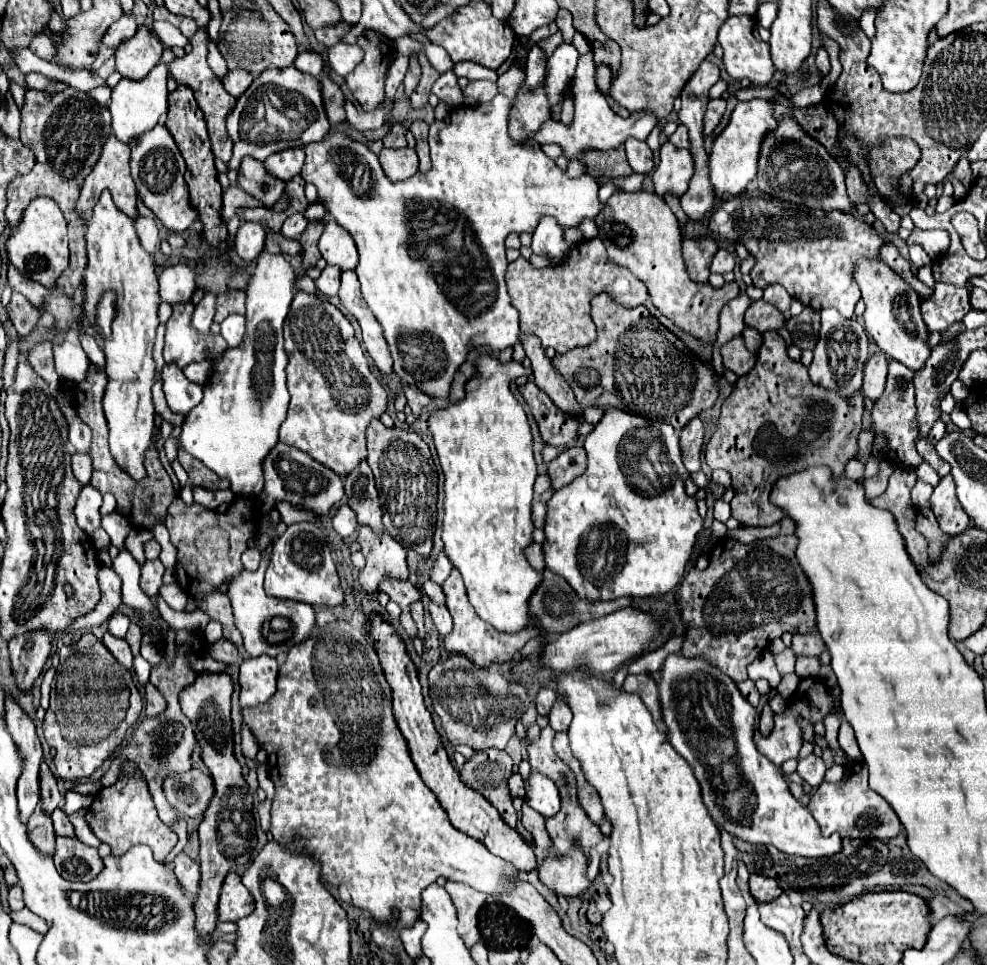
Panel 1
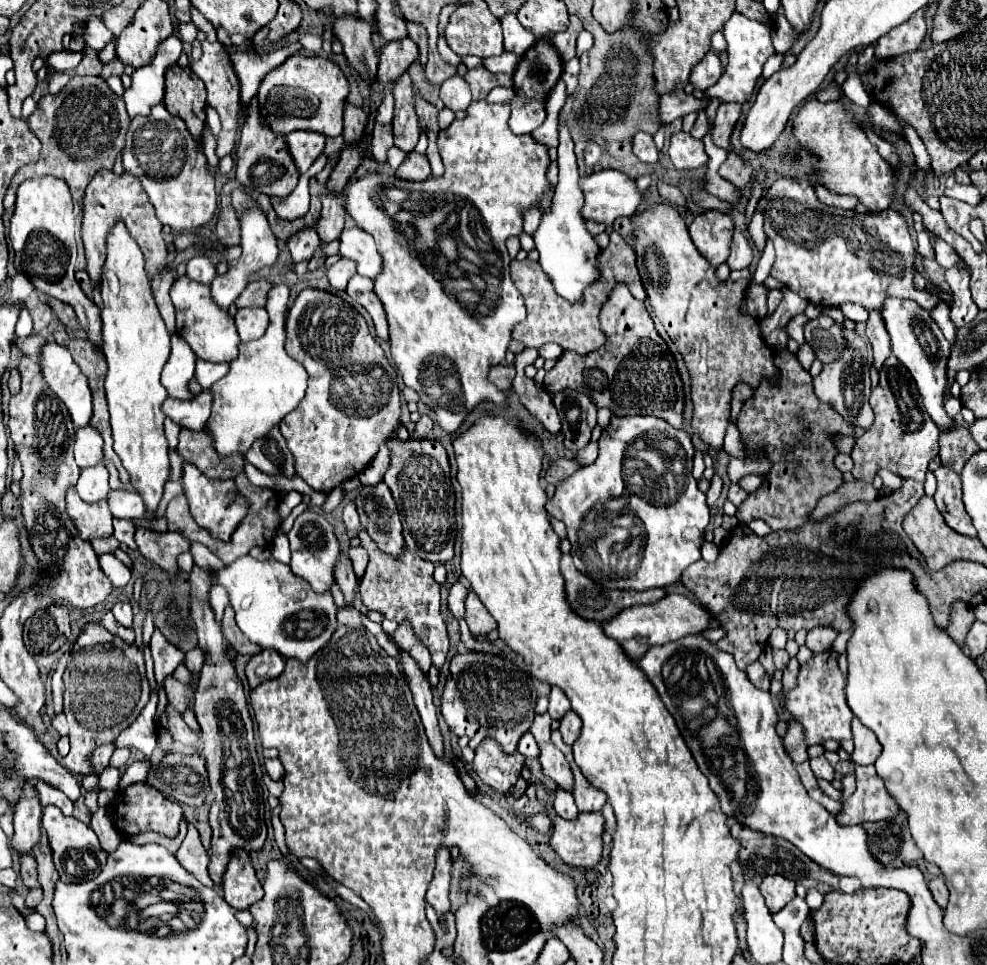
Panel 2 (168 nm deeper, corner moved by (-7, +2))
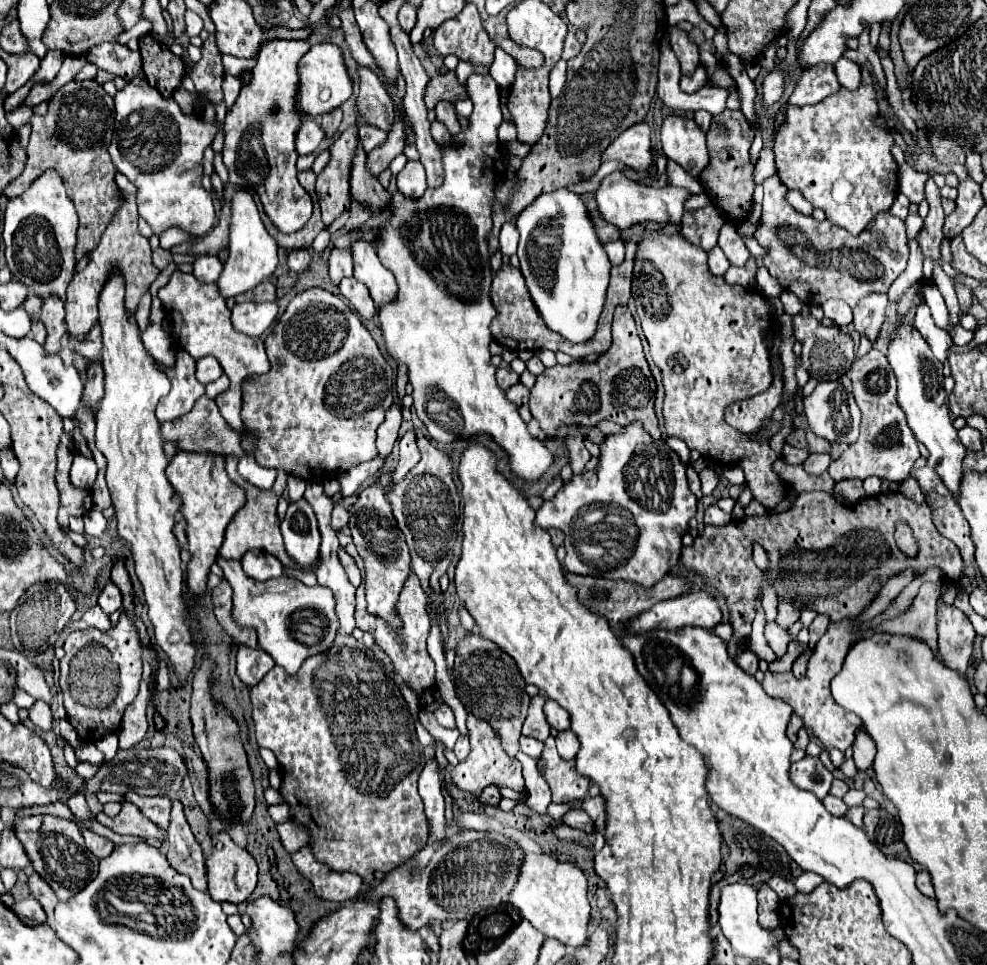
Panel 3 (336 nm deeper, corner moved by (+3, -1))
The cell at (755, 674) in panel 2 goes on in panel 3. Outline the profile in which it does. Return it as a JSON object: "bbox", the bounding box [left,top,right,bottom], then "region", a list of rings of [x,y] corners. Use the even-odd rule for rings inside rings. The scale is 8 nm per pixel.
{"bbox":[736,650,758,676],"region":[[[744,650],[736,660],[738,660],[738,666],[742,666],[742,670],[746,670],[746,674],[754,676],[758,672],[758,656],[752,650]]]}

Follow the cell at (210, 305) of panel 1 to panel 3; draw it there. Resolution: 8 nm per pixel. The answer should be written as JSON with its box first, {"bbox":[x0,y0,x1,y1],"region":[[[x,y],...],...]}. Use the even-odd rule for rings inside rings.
{"bbox":[216,190,278,298],"region":[[[236,190],[230,200],[230,214],[230,256],[216,282],[222,298],[232,298],[246,290],[252,290],[264,278],[272,276],[278,266],[278,244],[266,232],[254,198],[250,194],[238,194]]]}

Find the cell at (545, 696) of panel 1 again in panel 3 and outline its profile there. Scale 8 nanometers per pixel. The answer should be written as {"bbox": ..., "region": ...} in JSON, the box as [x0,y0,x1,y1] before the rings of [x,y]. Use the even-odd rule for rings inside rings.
{"bbox":[546,698,570,730],"region":[[[550,698],[546,700],[546,720],[556,730],[570,728],[570,716],[568,716],[568,712],[562,706],[558,706],[554,700],[550,700]]]}

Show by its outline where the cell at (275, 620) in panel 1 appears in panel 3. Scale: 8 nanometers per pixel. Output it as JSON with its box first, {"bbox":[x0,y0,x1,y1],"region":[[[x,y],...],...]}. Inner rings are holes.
{"bbox":[218,558,338,674],"region":[[[218,558],[218,564],[232,586],[232,620],[240,628],[254,628],[258,634],[258,646],[266,650],[288,674],[296,674],[306,658],[332,646],[338,626],[332,590],[322,586],[308,588],[294,578],[270,578],[266,582],[256,582],[246,576],[238,560]]]}

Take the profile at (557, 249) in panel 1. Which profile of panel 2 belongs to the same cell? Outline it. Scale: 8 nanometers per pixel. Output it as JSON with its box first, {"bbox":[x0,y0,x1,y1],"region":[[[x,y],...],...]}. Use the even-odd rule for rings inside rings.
{"bbox":[534,127,600,303],"region":[[[560,127],[560,145],[558,145],[558,167],[560,167],[560,181],[554,189],[554,197],[550,209],[542,215],[540,225],[536,229],[534,243],[536,251],[540,253],[540,267],[546,277],[552,281],[558,295],[562,295],[570,303],[578,303],[584,299],[584,289],[600,279],[600,247],[596,239],[588,233],[586,221],[582,217],[584,207],[584,193],[578,185],[578,165],[574,155],[574,143],[568,135],[566,127]]]}

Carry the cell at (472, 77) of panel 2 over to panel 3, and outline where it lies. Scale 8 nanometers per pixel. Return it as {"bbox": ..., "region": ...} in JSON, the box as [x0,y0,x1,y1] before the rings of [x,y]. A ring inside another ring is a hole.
{"bbox":[424,70,468,110],"region":[[[450,70],[446,74],[438,74],[436,78],[432,78],[428,82],[424,102],[426,102],[426,108],[432,110],[436,106],[436,102],[440,102],[440,100],[456,102],[456,100],[466,100],[466,98],[468,98],[466,86],[460,84],[458,78],[456,78],[456,72]]]}

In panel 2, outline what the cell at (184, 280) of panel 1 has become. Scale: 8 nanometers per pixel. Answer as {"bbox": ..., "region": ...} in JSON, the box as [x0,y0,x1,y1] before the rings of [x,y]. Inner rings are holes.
{"bbox":[186,255,216,285],"region":[[[200,255],[200,257],[194,257],[194,259],[188,261],[188,271],[186,273],[192,279],[196,279],[198,283],[206,283],[208,285],[216,277],[216,265],[208,257]]]}

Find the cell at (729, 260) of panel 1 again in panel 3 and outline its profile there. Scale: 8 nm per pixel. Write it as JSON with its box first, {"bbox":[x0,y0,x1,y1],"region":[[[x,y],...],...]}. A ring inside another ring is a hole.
{"bbox":[718,224,750,266],"region":[[[732,224],[722,226],[718,246],[724,250],[724,254],[726,254],[726,258],[730,260],[732,266],[744,266],[746,260],[750,258],[750,252],[746,250],[740,234],[736,232],[736,228]]]}

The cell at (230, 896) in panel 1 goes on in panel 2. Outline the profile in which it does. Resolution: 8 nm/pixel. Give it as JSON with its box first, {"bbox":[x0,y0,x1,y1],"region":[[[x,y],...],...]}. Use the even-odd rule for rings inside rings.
{"bbox":[222,857,262,909],"region":[[[230,857],[222,877],[224,901],[234,909],[248,909],[262,899],[262,883],[256,877],[252,865],[240,865],[238,857]]]}

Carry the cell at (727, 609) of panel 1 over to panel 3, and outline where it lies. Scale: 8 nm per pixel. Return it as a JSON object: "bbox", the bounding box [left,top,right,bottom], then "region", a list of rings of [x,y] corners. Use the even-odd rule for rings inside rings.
{"bbox":[680,492,964,658],"region":[[[802,492],[798,496],[798,500],[800,502],[792,510],[786,510],[786,512],[780,512],[774,516],[744,516],[742,520],[732,520],[726,526],[706,526],[704,532],[694,538],[694,546],[686,546],[682,550],[680,564],[684,568],[692,570],[694,574],[698,574],[704,580],[704,584],[716,588],[726,598],[730,624],[734,630],[734,636],[728,642],[728,650],[730,650],[732,658],[736,658],[742,652],[740,640],[750,636],[752,620],[756,616],[756,596],[764,588],[764,584],[774,584],[778,588],[780,588],[780,584],[788,584],[788,600],[792,604],[796,604],[798,610],[808,608],[818,614],[826,614],[826,616],[830,616],[832,622],[840,622],[844,618],[856,618],[860,612],[864,612],[878,598],[884,584],[904,568],[916,568],[918,570],[916,578],[918,578],[928,568],[936,566],[944,572],[946,582],[952,582],[962,588],[962,576],[964,576],[962,556],[958,554],[958,548],[950,540],[946,540],[946,538],[942,538],[942,534],[938,534],[938,530],[934,528],[932,518],[930,518],[930,508],[926,504],[910,502],[910,498],[906,498],[902,492],[870,496],[854,506],[838,504],[828,492]],[[810,500],[824,500],[824,526],[818,526],[818,524],[822,524],[816,518],[818,508]],[[898,520],[908,522],[910,528],[914,530],[914,536],[918,532],[916,538],[920,542],[920,554],[914,562],[902,562],[902,550],[896,546],[896,540],[894,540],[894,524]],[[754,542],[758,542],[766,550],[768,560],[770,560],[768,570],[760,570],[754,564],[754,560],[752,560]]]}

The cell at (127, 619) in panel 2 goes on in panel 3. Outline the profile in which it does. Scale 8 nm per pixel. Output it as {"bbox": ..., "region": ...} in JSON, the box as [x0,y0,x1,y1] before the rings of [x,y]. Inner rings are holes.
{"bbox":[98,582,122,616],"region":[[[108,582],[106,588],[100,592],[100,596],[98,596],[98,606],[100,606],[108,616],[110,616],[112,612],[116,612],[116,610],[122,608],[120,590],[118,590],[112,582]]]}

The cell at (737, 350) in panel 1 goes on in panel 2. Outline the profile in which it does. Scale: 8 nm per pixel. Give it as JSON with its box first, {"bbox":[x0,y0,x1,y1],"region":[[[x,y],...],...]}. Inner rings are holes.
{"bbox":[614,205,780,449],"region":[[[658,205],[656,209],[636,213],[632,217],[616,219],[614,231],[620,231],[620,235],[624,235],[624,239],[628,239],[628,243],[632,243],[632,247],[636,249],[638,269],[648,295],[648,303],[656,317],[662,321],[668,337],[676,343],[678,353],[682,355],[686,369],[690,371],[690,397],[694,405],[692,431],[700,435],[700,439],[712,449],[720,449],[729,423],[732,389],[738,383],[746,383],[756,389],[764,379],[780,379],[780,371],[774,365],[774,351],[764,343],[758,321],[752,315],[744,315],[740,311],[748,279],[720,281],[716,277],[716,267],[694,247],[684,219],[672,205]]]}

